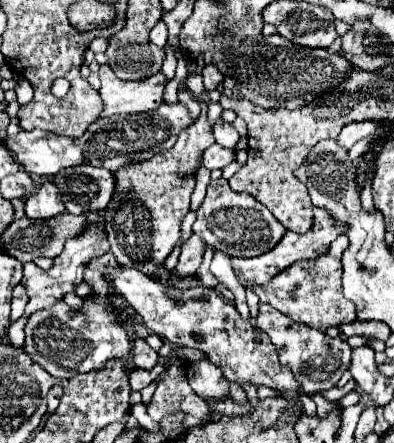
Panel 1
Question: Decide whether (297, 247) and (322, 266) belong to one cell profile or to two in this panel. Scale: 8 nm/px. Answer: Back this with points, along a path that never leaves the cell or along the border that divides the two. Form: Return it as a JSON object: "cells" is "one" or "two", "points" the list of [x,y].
{"cells":"two","points":[[252,285],[262,286],[262,284],[269,283],[281,271],[284,271],[297,261],[316,259],[321,255],[325,255],[331,243],[344,232]]}

